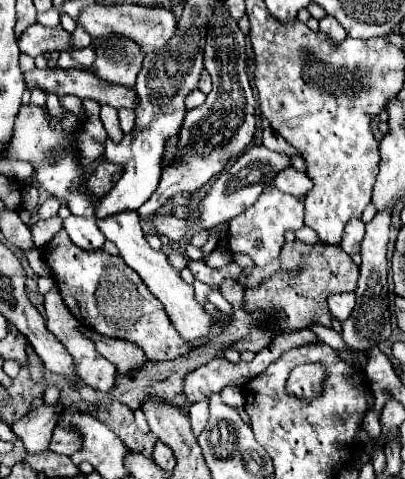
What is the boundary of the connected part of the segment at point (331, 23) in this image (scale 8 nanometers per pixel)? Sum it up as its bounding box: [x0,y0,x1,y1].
[320,16,346,44]

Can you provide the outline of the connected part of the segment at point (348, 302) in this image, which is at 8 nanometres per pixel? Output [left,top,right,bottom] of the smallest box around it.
[328,294,354,322]

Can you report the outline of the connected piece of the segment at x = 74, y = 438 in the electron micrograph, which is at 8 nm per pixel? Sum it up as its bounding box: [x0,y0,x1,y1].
[50,426,80,456]

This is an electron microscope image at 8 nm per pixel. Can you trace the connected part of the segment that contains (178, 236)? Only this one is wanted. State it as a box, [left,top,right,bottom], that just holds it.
[152,214,186,242]

